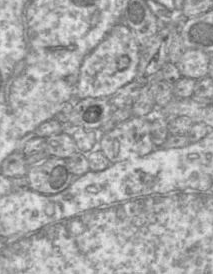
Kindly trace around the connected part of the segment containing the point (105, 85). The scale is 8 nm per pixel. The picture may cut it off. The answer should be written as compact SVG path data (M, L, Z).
M116 23L83 59L75 83L74 98L110 98L135 79L139 60L140 46L134 33L128 26Z

